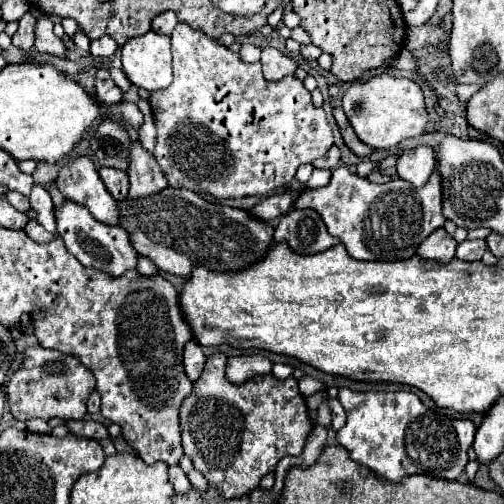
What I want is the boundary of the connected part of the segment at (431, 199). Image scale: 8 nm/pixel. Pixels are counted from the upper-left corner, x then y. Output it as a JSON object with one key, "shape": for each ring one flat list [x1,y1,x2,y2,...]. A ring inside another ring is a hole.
{"shape":[[341,166,333,170,331,182,325,188,305,190,295,208,315,210,329,234,339,238,355,260,405,260,415,254,417,246,433,230,445,224,441,214,441,174,437,170,425,186,415,188,405,180,375,184]]}

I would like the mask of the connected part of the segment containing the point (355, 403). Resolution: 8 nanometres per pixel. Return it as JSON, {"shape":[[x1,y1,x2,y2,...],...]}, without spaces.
{"shape":[[339,388,339,400,347,412,347,422,337,432,339,444,349,450,353,460,369,466,389,482,401,482,413,474,457,480,469,462,467,450,475,438,473,422,437,414,423,406,413,392,355,392]]}

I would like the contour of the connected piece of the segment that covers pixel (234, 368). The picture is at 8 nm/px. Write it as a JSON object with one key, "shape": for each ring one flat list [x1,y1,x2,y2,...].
{"shape":[[241,354,227,360,227,378,231,382,245,382,255,374,269,374,273,364,261,354]]}

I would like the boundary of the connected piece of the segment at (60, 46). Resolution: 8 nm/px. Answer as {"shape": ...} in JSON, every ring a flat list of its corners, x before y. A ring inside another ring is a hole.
{"shape":[[41,18,37,22,37,30,35,30,35,46,37,52,49,52,55,56,65,56,65,44,61,38,57,38,53,34,53,24,47,18]]}

